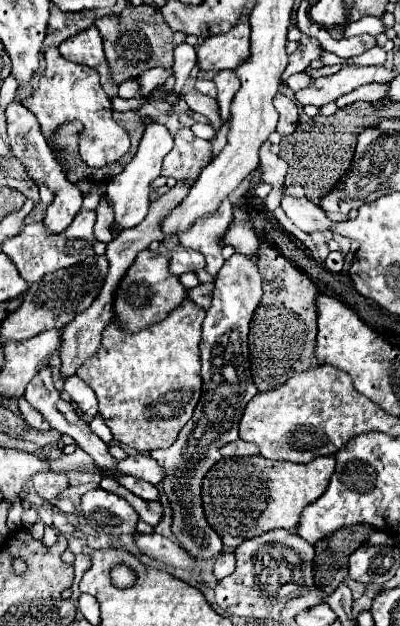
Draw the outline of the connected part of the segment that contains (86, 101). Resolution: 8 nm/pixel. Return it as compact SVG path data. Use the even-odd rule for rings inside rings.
M55 46L45 48L45 70L39 84L33 88L33 94L21 102L35 114L45 138L49 138L63 122L81 120L85 114L99 114L103 106L111 106L111 100L99 84L99 74L93 68L65 60Z

